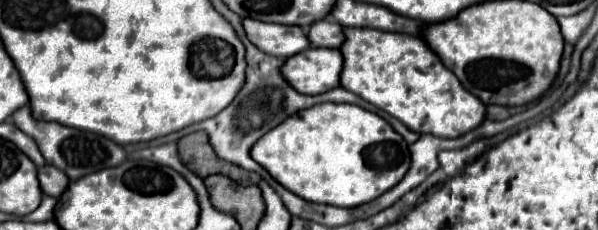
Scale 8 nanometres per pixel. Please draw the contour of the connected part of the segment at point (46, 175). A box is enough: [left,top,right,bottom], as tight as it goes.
[38,165,70,197]

